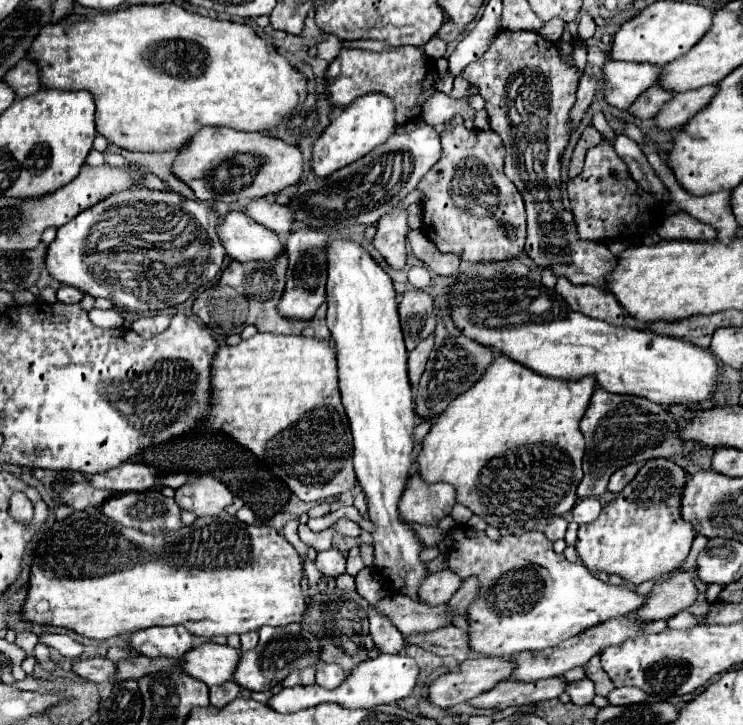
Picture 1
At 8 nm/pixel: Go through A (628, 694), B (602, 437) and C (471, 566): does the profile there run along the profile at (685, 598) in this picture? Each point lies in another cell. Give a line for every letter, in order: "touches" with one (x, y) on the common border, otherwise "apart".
A: apart
B: apart
C: touches (642, 605)

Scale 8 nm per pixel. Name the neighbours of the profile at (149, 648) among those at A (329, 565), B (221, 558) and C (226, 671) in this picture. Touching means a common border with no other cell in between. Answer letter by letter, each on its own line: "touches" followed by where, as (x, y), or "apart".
A: apart
B: touches (163, 626)
C: touches (184, 655)

